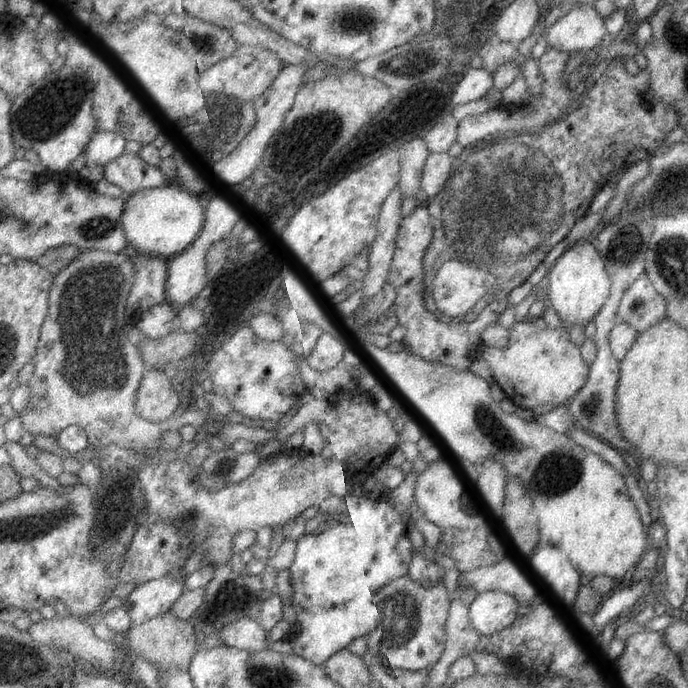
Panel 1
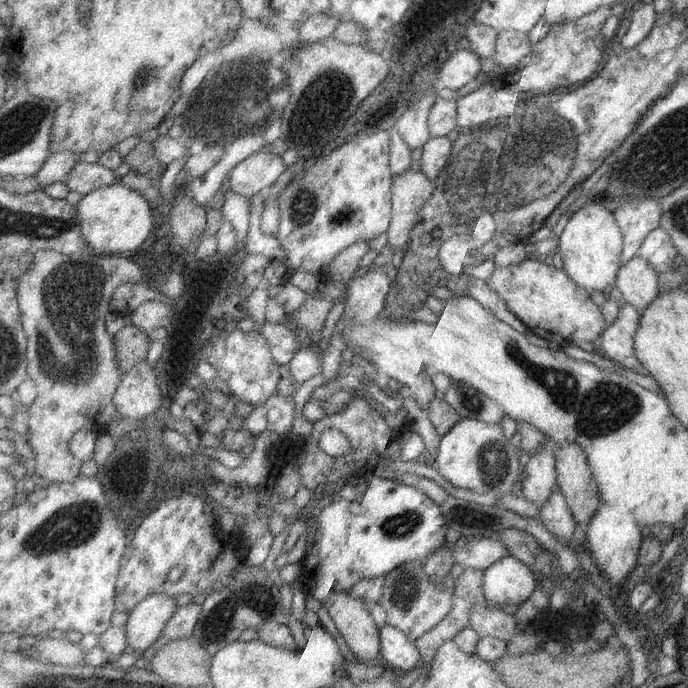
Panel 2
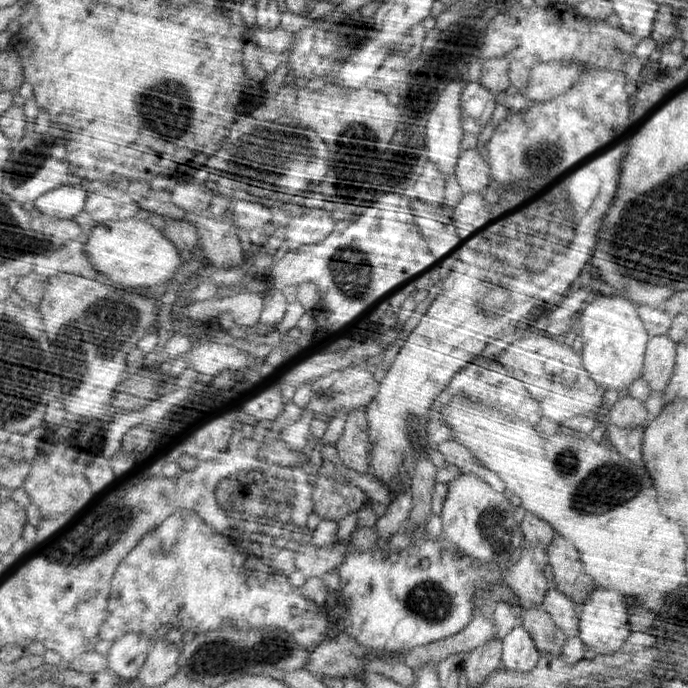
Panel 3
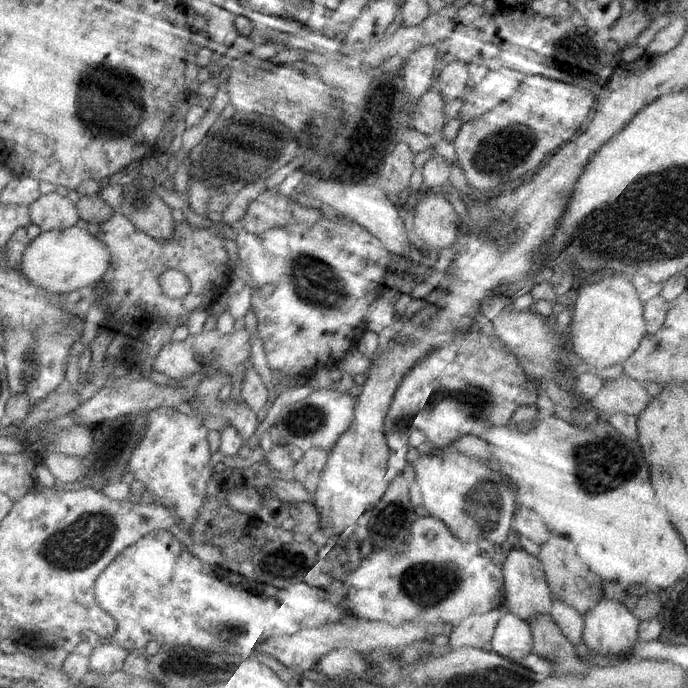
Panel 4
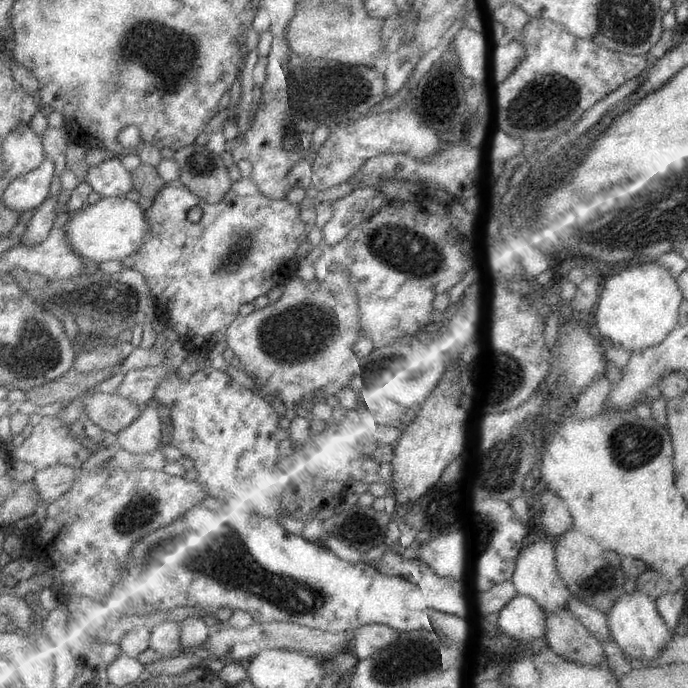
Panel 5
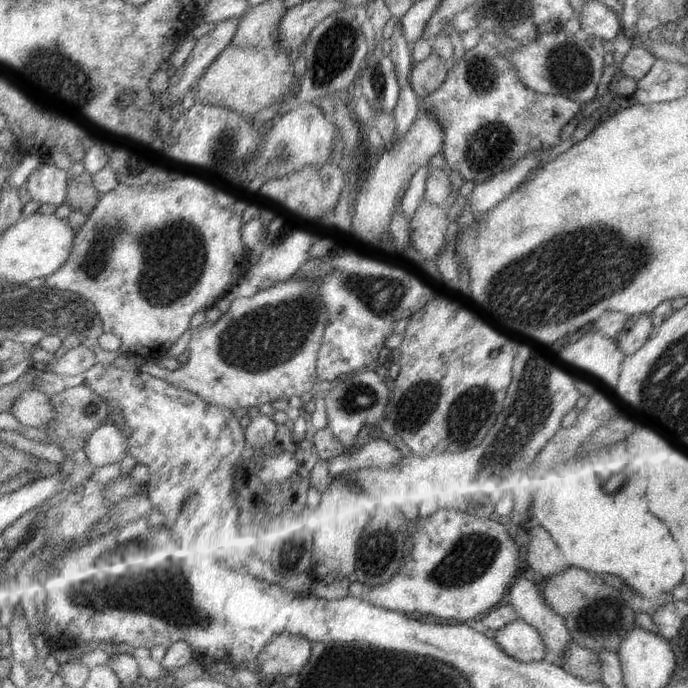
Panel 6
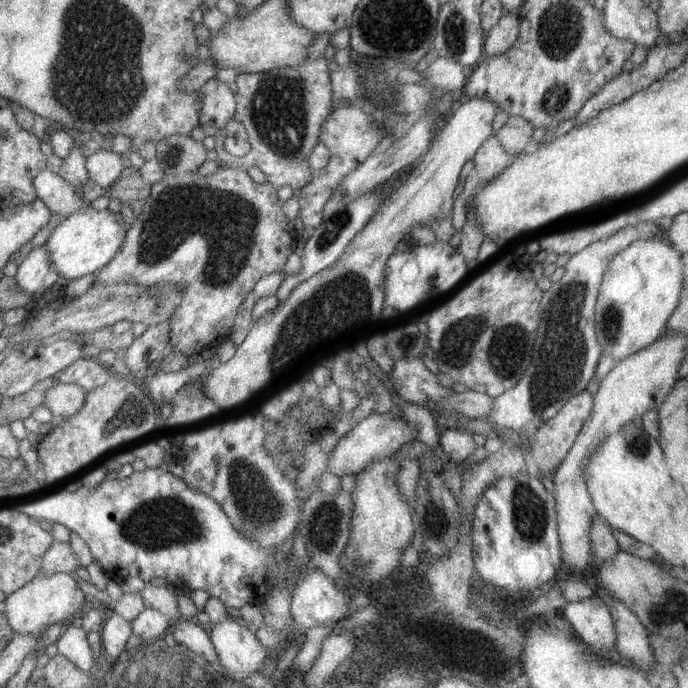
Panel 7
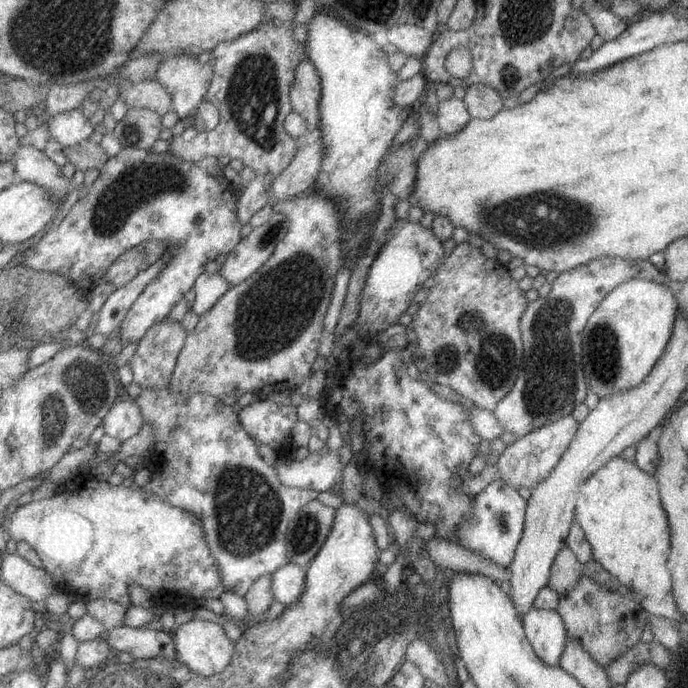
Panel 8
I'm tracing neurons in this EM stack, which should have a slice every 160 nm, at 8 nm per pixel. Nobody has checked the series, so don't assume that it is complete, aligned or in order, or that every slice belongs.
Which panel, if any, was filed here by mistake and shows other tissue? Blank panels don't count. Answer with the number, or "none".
none

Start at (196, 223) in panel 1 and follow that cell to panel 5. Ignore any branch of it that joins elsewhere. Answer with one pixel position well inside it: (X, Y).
(113, 228)

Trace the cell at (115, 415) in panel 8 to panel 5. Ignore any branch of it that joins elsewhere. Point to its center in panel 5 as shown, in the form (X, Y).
(143, 435)

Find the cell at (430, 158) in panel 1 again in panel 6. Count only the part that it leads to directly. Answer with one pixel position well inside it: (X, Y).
(428, 224)

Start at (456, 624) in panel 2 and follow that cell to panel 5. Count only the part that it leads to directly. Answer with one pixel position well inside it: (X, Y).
(488, 602)

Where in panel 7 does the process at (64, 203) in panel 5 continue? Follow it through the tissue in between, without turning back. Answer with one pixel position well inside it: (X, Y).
(37, 275)

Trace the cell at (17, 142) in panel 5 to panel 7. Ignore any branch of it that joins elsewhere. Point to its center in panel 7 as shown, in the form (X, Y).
(53, 189)

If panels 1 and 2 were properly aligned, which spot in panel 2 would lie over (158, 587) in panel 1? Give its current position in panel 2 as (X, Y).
(167, 592)

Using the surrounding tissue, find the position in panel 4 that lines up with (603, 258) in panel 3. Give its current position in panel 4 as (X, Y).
(595, 231)

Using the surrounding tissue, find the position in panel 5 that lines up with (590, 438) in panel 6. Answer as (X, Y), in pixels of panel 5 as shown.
(634, 411)

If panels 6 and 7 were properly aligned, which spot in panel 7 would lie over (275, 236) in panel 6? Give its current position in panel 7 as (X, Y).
(324, 218)

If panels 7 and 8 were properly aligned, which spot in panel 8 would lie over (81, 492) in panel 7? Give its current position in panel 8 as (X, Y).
(39, 509)

